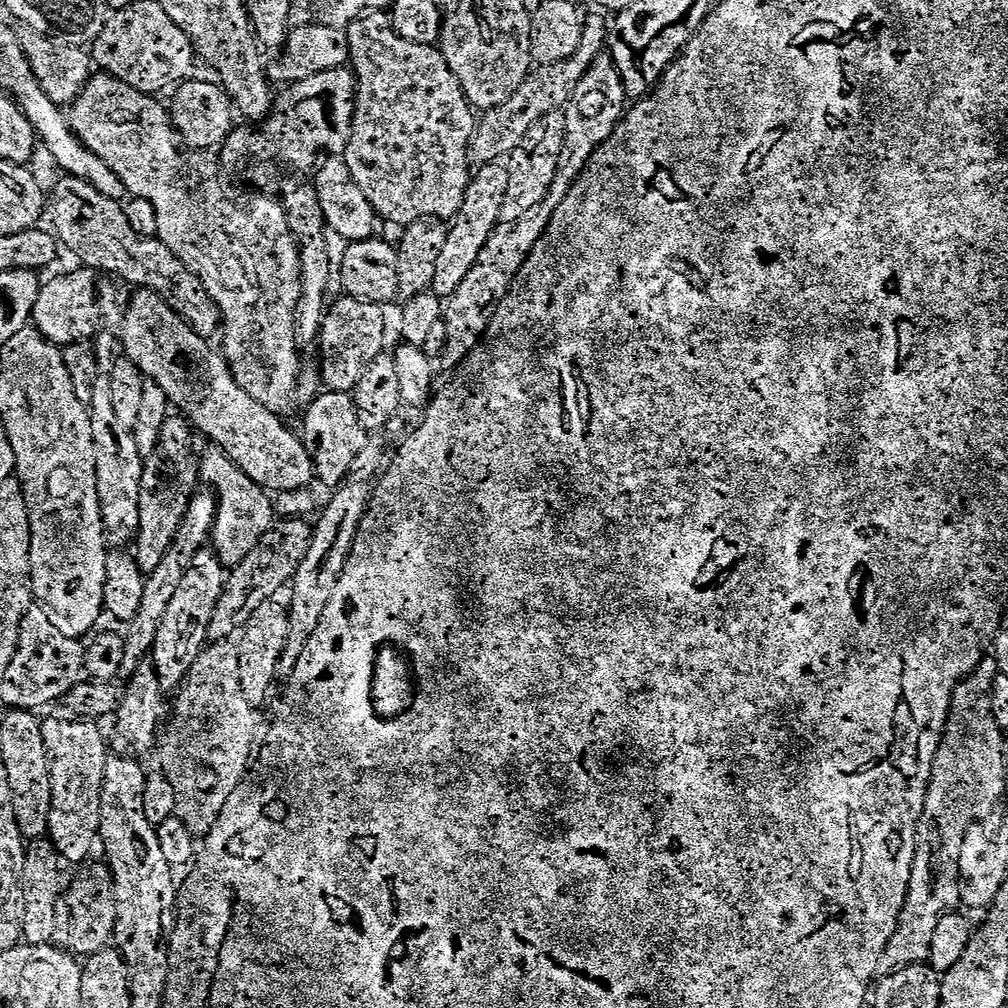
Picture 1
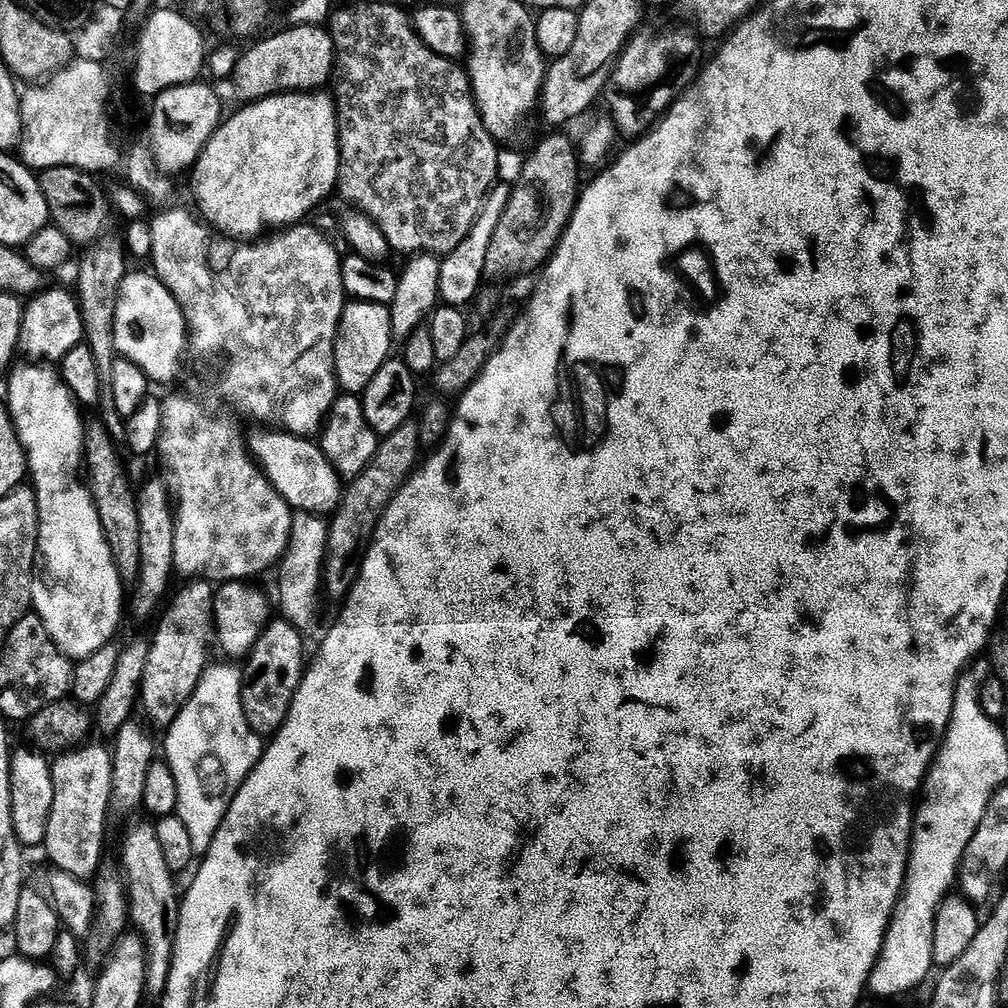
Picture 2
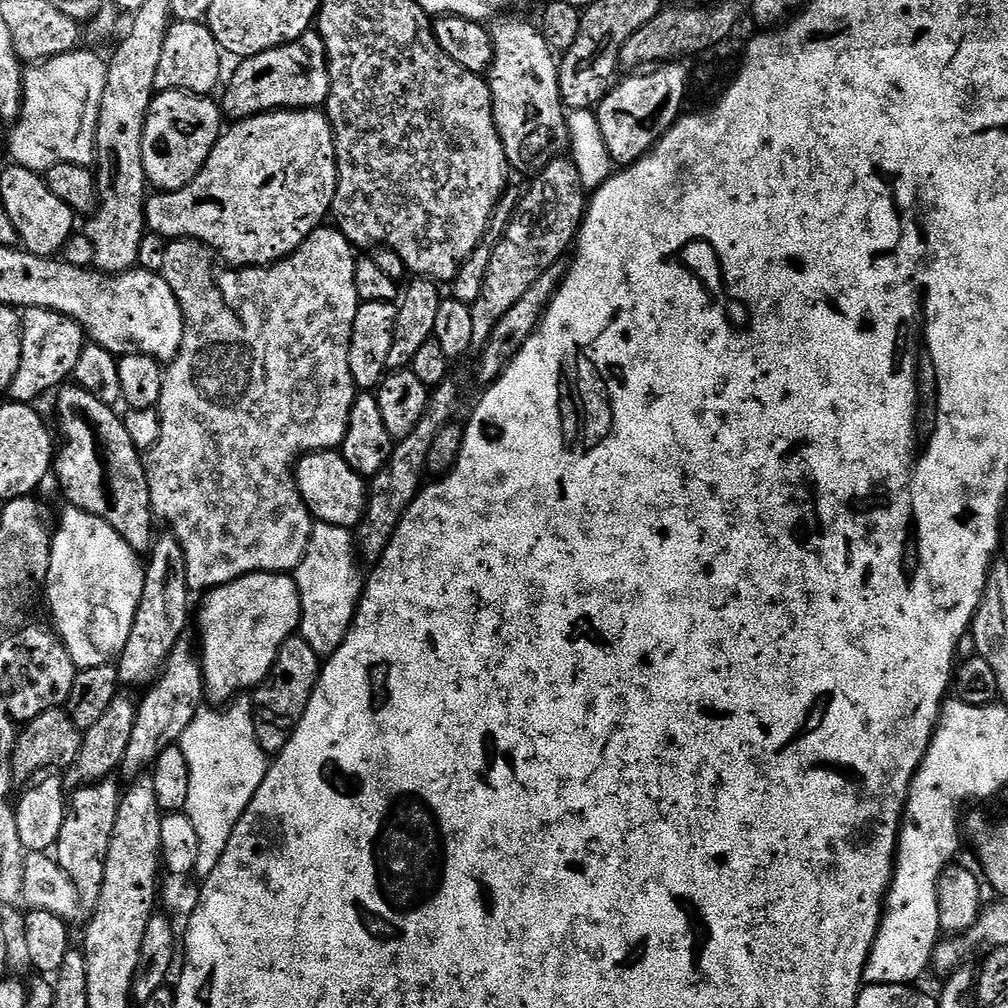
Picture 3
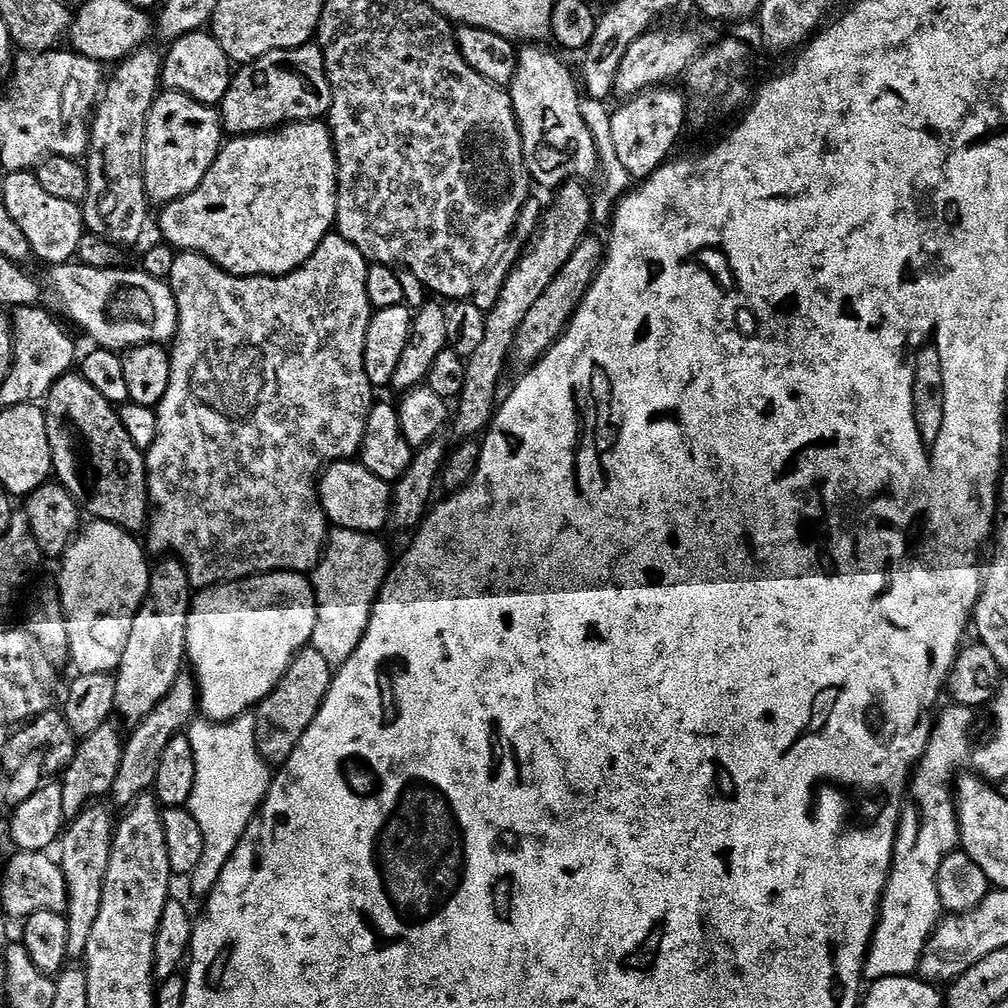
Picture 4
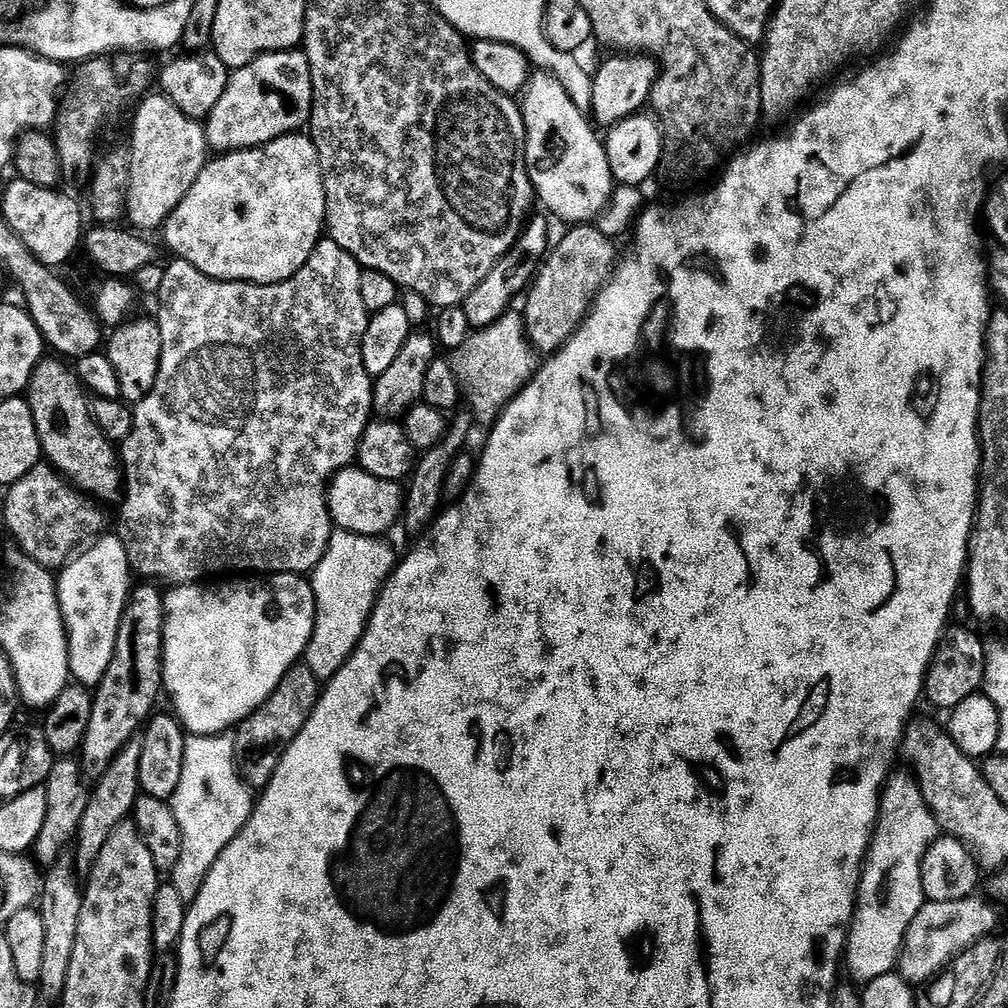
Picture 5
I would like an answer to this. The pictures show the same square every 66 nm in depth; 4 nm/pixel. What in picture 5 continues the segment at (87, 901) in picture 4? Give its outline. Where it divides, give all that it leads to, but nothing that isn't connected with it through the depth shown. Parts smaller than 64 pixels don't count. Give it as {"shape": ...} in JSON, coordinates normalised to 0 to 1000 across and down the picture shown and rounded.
{"shape":[[[57,856],[51,862],[52,870],[46,873],[46,888],[43,890],[42,908],[46,919],[46,947],[42,952],[42,966],[38,973],[39,987],[46,993],[56,992],[64,987],[67,978],[69,956],[73,950],[73,935],[77,931],[77,915],[79,904],[83,898],[83,885],[75,878],[76,866],[63,858]]]}

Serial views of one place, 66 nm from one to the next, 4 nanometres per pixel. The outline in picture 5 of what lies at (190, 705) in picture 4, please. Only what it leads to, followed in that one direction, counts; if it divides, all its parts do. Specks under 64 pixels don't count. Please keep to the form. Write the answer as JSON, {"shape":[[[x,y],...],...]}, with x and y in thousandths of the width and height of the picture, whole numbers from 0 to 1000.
{"shape":[[[132,736],[119,746],[119,750],[112,756],[106,766],[98,773],[96,780],[90,787],[85,808],[81,808],[77,832],[74,834],[76,862],[90,862],[101,848],[105,835],[119,818],[124,816],[132,809],[136,794],[141,787],[139,785],[139,753],[141,752],[142,741]]]}

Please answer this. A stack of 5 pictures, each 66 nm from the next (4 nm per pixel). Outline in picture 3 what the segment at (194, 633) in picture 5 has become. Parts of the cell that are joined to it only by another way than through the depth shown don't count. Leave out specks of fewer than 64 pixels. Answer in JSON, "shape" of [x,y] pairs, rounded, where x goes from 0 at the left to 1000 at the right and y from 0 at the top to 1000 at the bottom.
{"shape":[[[249,567],[205,588],[198,603],[198,635],[202,638],[200,662],[205,686],[226,690],[237,683],[253,684],[263,678],[278,642],[298,622],[298,587],[289,570],[281,567]]]}

